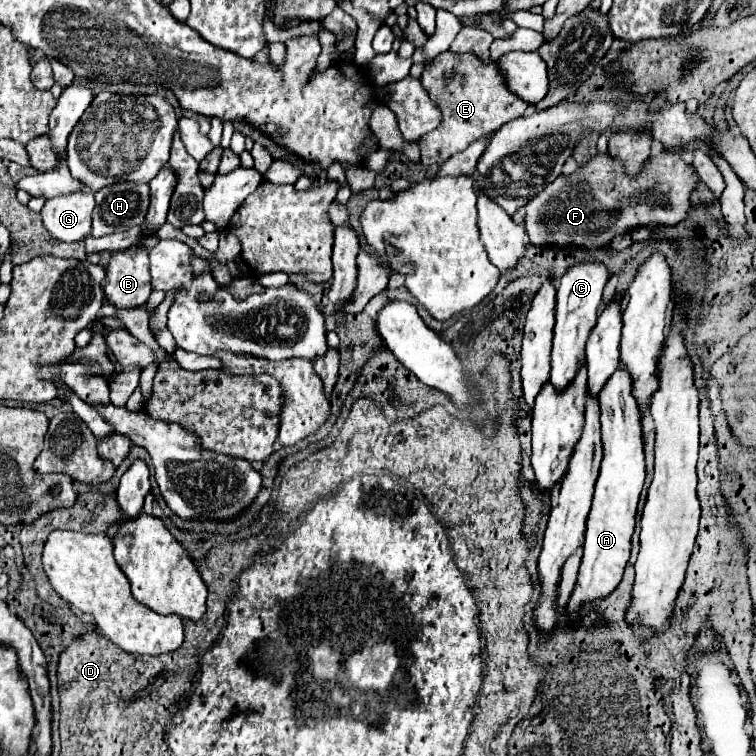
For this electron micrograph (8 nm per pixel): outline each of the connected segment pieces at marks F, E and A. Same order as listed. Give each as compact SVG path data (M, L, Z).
M666 150L652 156L642 166L640 176L634 180L626 176L622 164L616 158L612 158L610 154L598 154L588 166L576 170L570 176L556 178L554 184L550 184L546 190L542 190L542 194L538 194L526 204L526 234L534 246L596 248L606 246L616 234L628 232L638 224L678 224L680 220L684 220L686 210L690 208L690 192L694 190L696 180L698 176L694 174L694 168Z
M446 50L424 66L420 82L442 112L440 126L418 140L422 164L426 166L446 162L452 154L466 150L476 138L496 132L502 124L520 118L528 108L522 98L508 90L498 62L492 60L484 64L476 54L454 54Z
M618 366L616 372L606 380L600 390L600 406L602 406L602 444L604 444L604 460L600 466L600 476L594 488L592 510L588 514L586 524L586 544L584 556L578 572L578 580L568 604L570 620L578 618L578 610L582 602L590 602L602 598L614 590L614 586L622 580L624 566L630 558L630 536L634 532L636 504L646 478L644 464L644 440L642 440L642 414L638 402L632 392L632 376Z

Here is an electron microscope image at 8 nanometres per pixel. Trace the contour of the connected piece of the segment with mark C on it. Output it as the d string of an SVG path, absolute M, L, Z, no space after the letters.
M584 260L568 266L564 276L558 282L556 296L556 326L554 326L554 344L552 344L552 370L550 382L564 388L574 374L578 372L580 362L584 362L586 338L596 322L596 312L602 302L602 292L608 282L608 270L600 260Z

